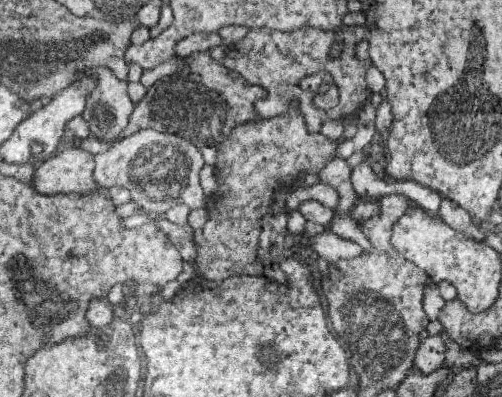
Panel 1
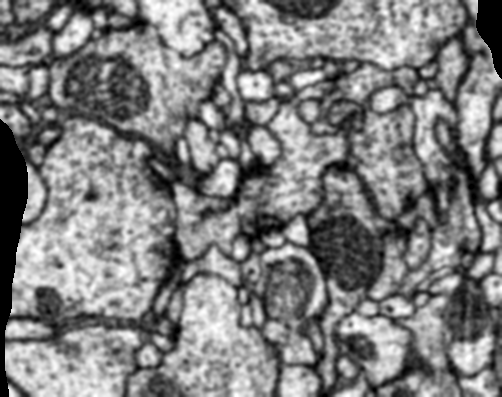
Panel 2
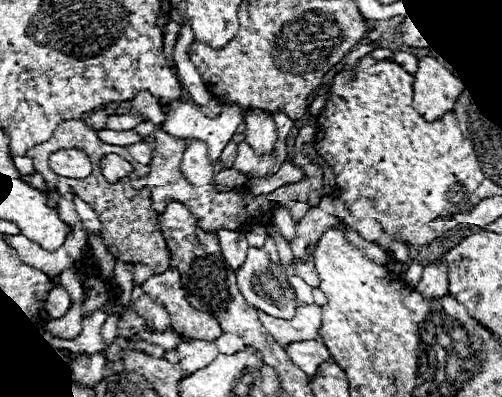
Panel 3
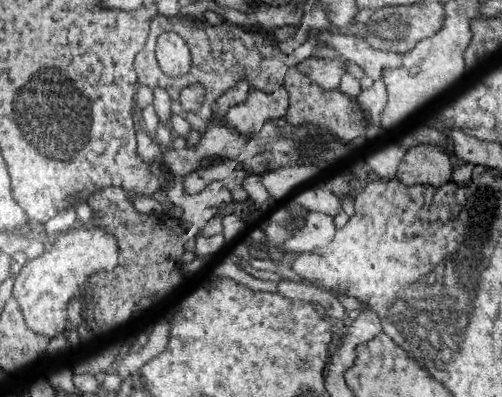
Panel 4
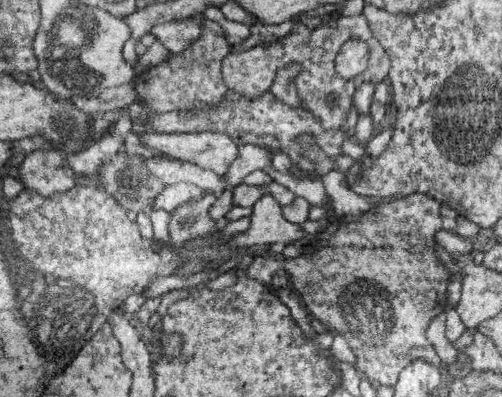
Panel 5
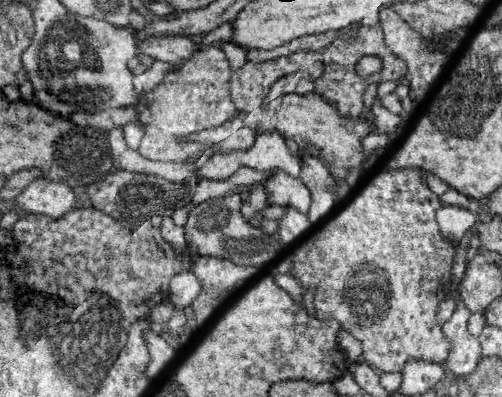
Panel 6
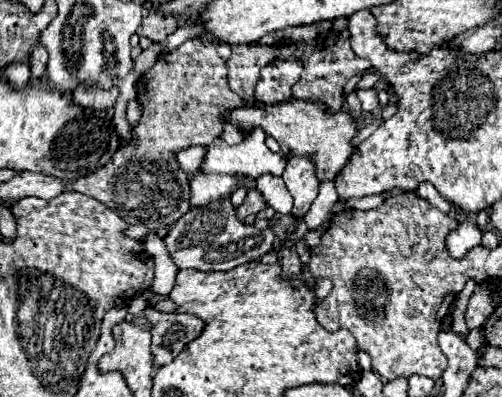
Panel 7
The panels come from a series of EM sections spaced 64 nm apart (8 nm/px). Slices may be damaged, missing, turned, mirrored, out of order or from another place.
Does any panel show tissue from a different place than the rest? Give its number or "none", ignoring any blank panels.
none

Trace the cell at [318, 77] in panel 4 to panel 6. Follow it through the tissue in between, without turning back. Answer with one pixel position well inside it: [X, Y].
[175, 50]

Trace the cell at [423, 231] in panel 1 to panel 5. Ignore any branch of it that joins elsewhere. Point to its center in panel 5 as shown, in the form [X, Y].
[485, 294]

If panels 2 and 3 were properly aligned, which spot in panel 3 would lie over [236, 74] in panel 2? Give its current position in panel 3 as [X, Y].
[190, 91]

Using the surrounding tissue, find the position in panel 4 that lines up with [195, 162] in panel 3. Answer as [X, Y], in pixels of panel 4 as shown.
[213, 177]

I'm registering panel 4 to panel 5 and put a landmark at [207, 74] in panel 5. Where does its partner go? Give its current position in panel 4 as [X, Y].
[300, 108]

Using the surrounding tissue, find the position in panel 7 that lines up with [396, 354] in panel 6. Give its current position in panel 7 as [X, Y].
[398, 365]

